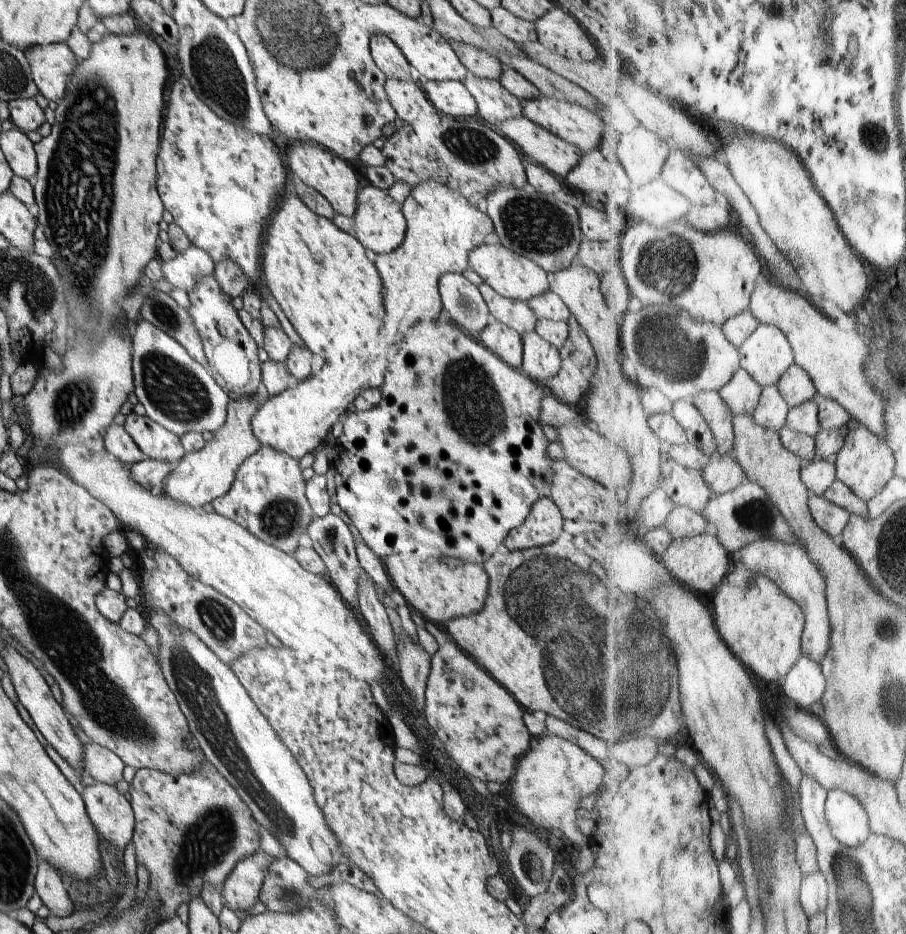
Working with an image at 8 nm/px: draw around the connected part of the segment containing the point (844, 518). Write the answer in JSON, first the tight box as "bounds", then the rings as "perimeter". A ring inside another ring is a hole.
{"bounds":[811,494,853,534],"perimeter":[[[814,494],[811,500],[814,516],[824,530],[832,534],[844,534],[851,523],[853,512],[832,502],[826,495]]]}

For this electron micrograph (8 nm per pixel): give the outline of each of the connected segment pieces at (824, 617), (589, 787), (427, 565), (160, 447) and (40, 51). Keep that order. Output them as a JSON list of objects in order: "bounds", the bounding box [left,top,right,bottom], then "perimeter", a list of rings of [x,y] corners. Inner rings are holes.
[{"bounds":[742,537,832,662],"perimeter":[[[764,537],[744,547],[742,550],[744,562],[750,562],[750,568],[764,570],[764,574],[771,576],[794,600],[804,604],[806,612],[806,632],[804,632],[804,652],[810,658],[822,662],[832,648],[832,620],[828,608],[828,582],[825,572],[810,558],[806,548],[797,543],[789,543],[774,537]]]},{"bounds":[507,733,604,850],"perimeter":[[[546,733],[536,738],[529,751],[519,760],[513,778],[510,780],[507,795],[512,798],[517,810],[536,826],[549,831],[554,828],[562,830],[566,838],[576,846],[575,848],[583,850],[579,846],[582,829],[576,826],[576,819],[581,813],[581,800],[585,796],[599,793],[603,788],[604,775],[603,763],[596,760],[589,752],[565,738]]]},{"bounds":[383,554,489,628],"perimeter":[[[392,554],[383,558],[386,572],[396,593],[412,604],[424,618],[442,628],[452,617],[478,612],[488,594],[489,578],[482,565],[460,561],[454,557],[418,558],[414,554]]]},{"bounds":[123,411,186,463],"perimeter":[[[132,411],[126,415],[123,427],[147,458],[171,463],[186,453],[180,439],[148,415],[140,416]]]},{"bounds":[26,43,77,101],"perimeter":[[[64,43],[35,44],[26,51],[32,78],[44,98],[57,101],[77,63],[75,54]]]}]

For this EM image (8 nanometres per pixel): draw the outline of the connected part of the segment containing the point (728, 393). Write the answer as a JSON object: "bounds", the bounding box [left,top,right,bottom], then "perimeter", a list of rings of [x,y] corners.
{"bounds":[720,367,764,414],"perimeter":[[[744,367],[734,376],[734,380],[724,387],[720,394],[732,406],[736,414],[756,414],[762,400],[764,387]]]}

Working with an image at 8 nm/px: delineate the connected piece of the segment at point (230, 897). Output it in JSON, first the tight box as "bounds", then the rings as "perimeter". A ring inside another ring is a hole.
{"bounds":[221,852,272,912],"perimeter":[[[262,852],[240,859],[221,886],[224,905],[234,912],[255,906],[272,859]]]}

